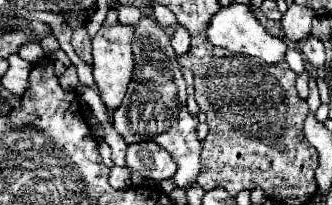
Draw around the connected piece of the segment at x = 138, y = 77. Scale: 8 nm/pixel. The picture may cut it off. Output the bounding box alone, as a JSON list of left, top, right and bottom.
[113,16,201,188]

